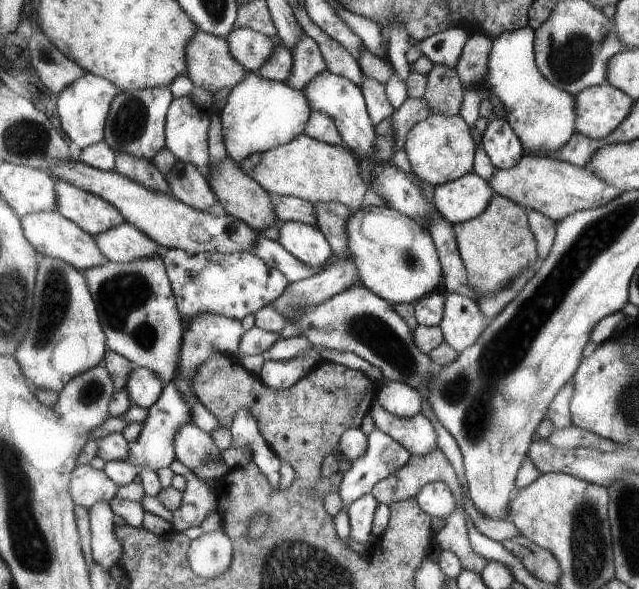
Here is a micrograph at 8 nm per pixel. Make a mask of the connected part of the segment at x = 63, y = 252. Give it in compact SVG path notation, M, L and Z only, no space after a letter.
M37 212L20 217L23 222L24 235L36 247L41 256L51 256L71 264L73 268L87 270L87 268L101 268L109 264L108 257L100 250L96 238L85 232L80 225L75 224L68 217L61 216L58 212Z

